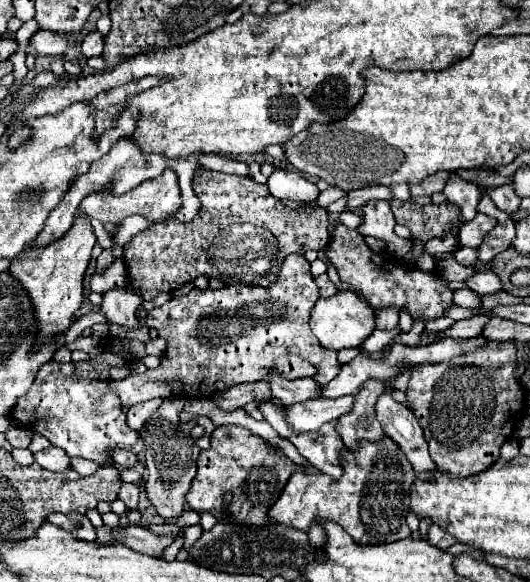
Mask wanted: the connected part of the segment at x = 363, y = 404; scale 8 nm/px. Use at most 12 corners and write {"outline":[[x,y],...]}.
{"outline":[[369,378],[355,394],[353,410],[337,432],[349,450],[373,442],[383,430],[373,412],[383,380]]}

